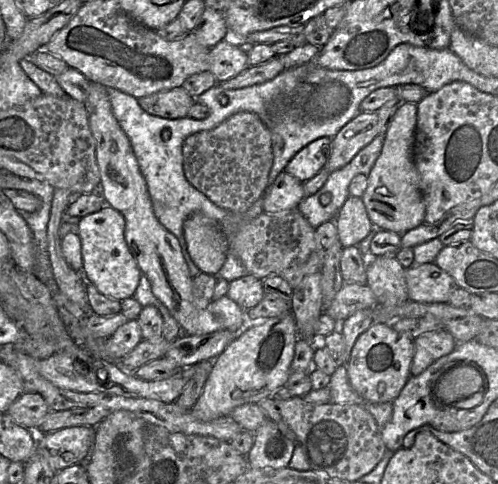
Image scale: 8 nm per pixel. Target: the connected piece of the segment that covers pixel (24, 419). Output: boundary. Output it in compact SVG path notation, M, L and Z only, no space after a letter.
M24 392L9 406L6 414L18 424L37 431L49 411L50 408L41 395Z

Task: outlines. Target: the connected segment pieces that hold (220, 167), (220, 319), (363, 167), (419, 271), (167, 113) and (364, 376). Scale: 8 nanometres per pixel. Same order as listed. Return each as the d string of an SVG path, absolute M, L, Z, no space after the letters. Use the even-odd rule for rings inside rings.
M239 112L212 130L188 136L182 145L186 180L216 206L244 213L265 194L273 163L271 133L252 112Z
M90 82L88 95L84 102L88 115L89 128L95 141L95 157L100 174L100 190L104 201L108 206L119 211L125 220L125 241L135 259L141 274L151 285L151 291L169 311L182 330L182 334L202 335L219 330L229 330L232 333L240 333L246 327L245 310L238 306L227 296L217 300L211 300L205 308L199 308L192 292L193 278L181 253L180 245L176 237L164 228L156 218L152 202L148 193L147 184L139 169L137 159L133 153L130 140L113 115L108 96L108 88L97 82Z
M380 134L377 135L367 146L362 148L346 166L330 173L325 184L315 194L306 196L300 202L297 209L313 228L316 229L326 221L334 221L345 201L350 197L349 185L354 176L357 174L368 176L370 174L371 169L381 153L384 136L385 135ZM363 157L367 158L367 162L364 164L362 163Z
M435 262L414 264L405 269L410 300L422 303L447 303L456 288L453 278Z
M177 87L138 98L137 101L148 114L173 120L187 117L195 98L182 87Z
M374 322L356 340L347 361L352 388L367 402L392 403L407 383L414 355L414 339L396 331L391 322Z

